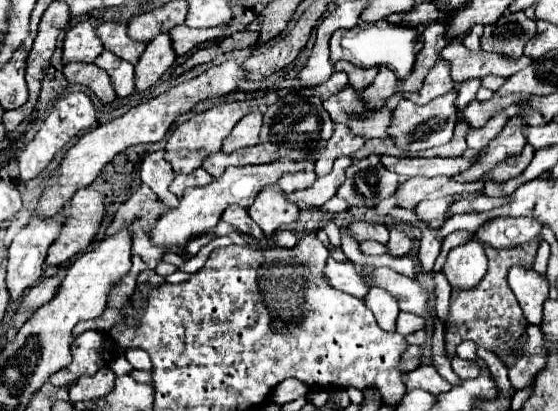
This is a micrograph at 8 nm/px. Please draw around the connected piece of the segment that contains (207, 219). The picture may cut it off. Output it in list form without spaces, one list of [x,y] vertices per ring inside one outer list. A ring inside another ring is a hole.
[[[306,157],[306,159],[278,159],[274,163],[268,163],[268,165],[244,165],[244,167],[228,167],[224,171],[222,177],[214,179],[210,185],[206,187],[194,187],[190,191],[184,191],[184,197],[180,199],[180,207],[178,209],[172,209],[170,213],[166,213],[164,217],[160,217],[154,225],[154,231],[152,231],[152,243],[154,245],[166,245],[170,251],[178,251],[180,247],[184,247],[192,237],[198,237],[202,233],[206,233],[208,229],[212,229],[218,219],[222,217],[222,211],[228,207],[228,205],[240,205],[244,209],[248,209],[258,191],[262,191],[262,187],[268,187],[268,185],[274,185],[278,177],[282,177],[284,173],[296,173],[296,171],[302,171],[308,163],[314,163],[316,159],[314,157]]]

